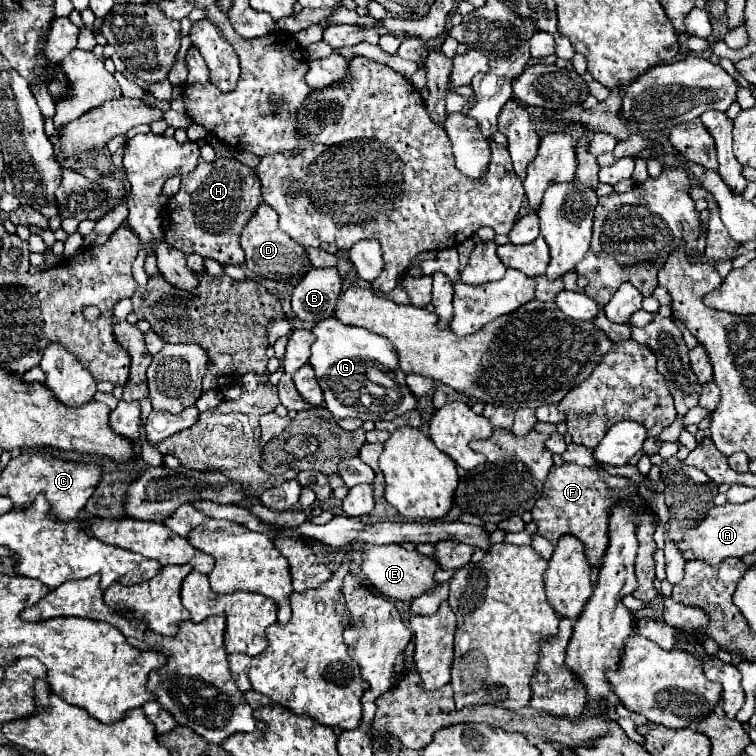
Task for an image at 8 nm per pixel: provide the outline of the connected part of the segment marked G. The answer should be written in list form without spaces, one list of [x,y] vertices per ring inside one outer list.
[[[336,317],[332,319],[324,319],[320,321],[312,333],[316,335],[316,343],[312,345],[312,357],[310,357],[310,365],[314,365],[318,383],[324,391],[324,401],[326,401],[326,409],[332,413],[332,417],[338,419],[360,419],[360,421],[392,421],[394,417],[404,415],[406,411],[414,411],[418,405],[416,395],[408,389],[408,385],[404,383],[404,371],[400,369],[398,363],[398,353],[392,347],[392,343],[376,333],[370,333],[368,329],[360,329],[360,327],[352,327],[352,325],[344,325],[340,323]]]

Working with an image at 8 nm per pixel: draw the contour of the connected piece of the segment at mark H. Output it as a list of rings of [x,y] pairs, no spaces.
[[[200,159],[196,171],[182,177],[182,187],[162,211],[164,241],[184,255],[198,253],[222,265],[244,265],[240,233],[262,201],[260,179],[254,169],[238,159],[216,159],[206,163]]]

